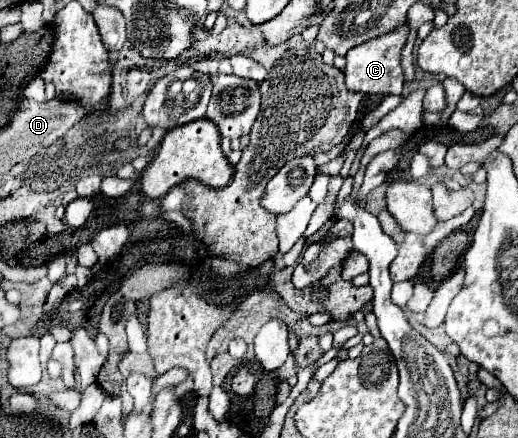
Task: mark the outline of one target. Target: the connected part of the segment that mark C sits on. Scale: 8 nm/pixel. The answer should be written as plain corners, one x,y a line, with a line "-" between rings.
408,22
400,24
388,34
382,34
374,40
368,40
346,54
346,88
364,94
400,94
404,86
404,68
402,68
402,48
410,32

